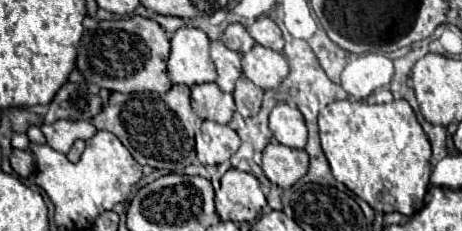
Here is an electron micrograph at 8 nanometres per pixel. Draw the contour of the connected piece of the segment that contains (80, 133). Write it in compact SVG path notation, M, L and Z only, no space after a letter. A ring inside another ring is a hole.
M58 120L52 124L44 124L42 132L48 140L48 146L52 146L54 150L68 150L72 146L74 140L82 138L88 140L88 136L96 134L96 128L90 122L68 122L68 120Z

